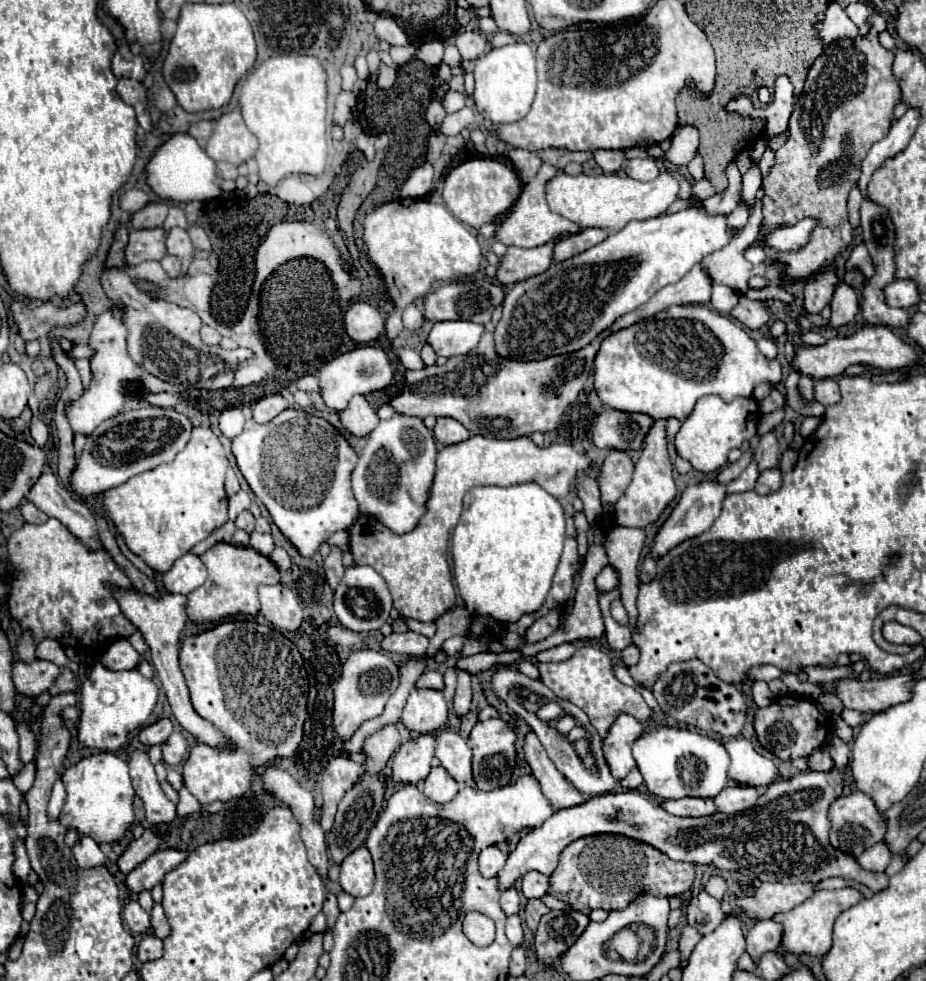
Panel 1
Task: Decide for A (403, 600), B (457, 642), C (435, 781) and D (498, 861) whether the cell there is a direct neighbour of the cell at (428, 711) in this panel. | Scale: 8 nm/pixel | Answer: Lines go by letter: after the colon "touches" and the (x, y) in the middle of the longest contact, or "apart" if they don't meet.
A: apart
B: apart
C: apart
D: apart

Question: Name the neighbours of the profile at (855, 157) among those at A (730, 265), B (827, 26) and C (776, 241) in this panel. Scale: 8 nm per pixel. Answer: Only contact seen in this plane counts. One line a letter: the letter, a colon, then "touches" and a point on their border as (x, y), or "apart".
A: touches (762, 216)
B: touches (841, 38)
C: touches (790, 225)

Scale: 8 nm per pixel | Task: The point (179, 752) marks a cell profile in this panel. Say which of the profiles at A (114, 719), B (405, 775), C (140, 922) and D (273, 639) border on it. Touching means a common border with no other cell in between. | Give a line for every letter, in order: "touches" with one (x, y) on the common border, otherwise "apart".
A: apart
B: apart
C: apart
D: touches (186, 756)

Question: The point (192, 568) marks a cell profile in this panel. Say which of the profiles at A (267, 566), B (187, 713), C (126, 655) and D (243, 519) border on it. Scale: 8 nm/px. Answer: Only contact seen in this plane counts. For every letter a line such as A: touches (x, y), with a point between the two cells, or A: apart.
A: touches (205, 578)
B: touches (175, 593)
C: apart
D: apart

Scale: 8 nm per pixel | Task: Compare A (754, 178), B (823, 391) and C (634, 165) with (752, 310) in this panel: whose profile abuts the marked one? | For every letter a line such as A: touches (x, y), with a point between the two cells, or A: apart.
A: apart
B: apart
C: apart

